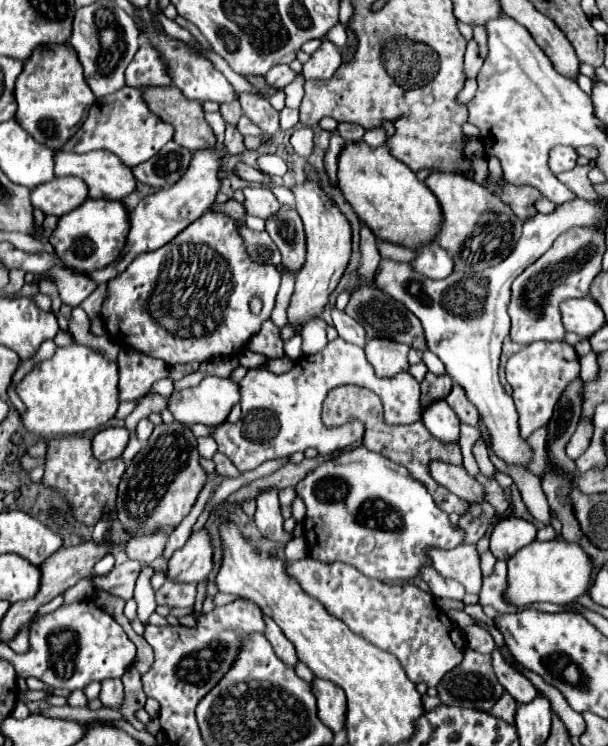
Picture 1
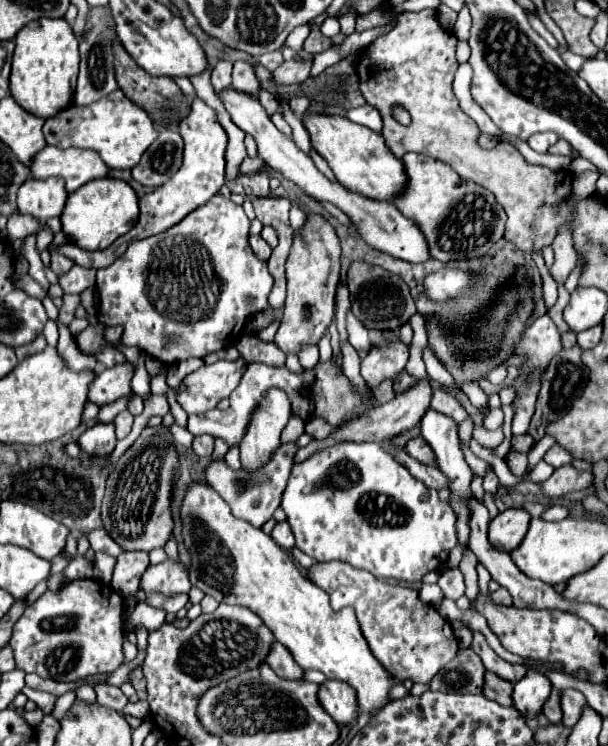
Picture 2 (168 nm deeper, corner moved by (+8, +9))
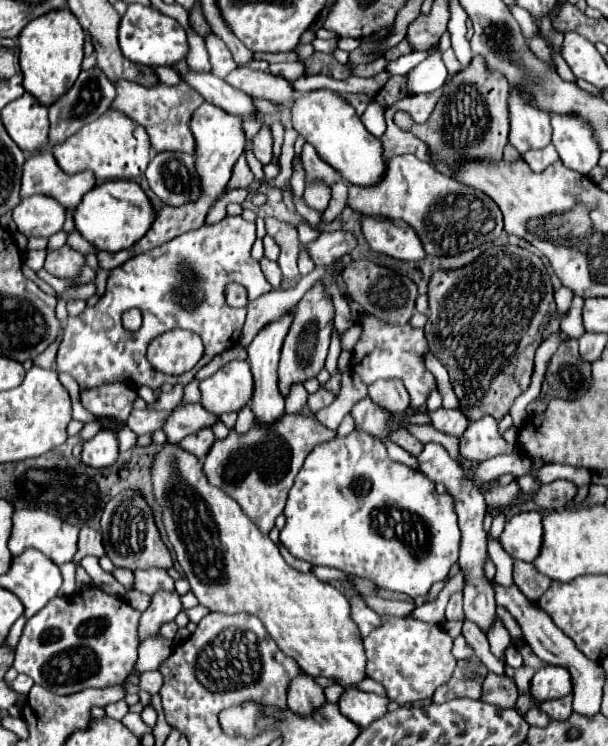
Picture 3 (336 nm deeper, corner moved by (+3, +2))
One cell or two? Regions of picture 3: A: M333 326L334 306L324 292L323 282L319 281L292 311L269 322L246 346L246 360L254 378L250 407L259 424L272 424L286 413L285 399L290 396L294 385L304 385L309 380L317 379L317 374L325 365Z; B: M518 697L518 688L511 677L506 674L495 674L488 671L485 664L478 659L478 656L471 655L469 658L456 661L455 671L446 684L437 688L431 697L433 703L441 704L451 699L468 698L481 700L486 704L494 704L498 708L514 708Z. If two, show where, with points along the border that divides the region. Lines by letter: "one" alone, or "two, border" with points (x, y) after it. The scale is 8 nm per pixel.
A: two, border (293, 310), (292, 321), (284, 337), (277, 362), (277, 387), (278, 391), (285, 398)
B: two, border (488, 671), (481, 684), (480, 699)

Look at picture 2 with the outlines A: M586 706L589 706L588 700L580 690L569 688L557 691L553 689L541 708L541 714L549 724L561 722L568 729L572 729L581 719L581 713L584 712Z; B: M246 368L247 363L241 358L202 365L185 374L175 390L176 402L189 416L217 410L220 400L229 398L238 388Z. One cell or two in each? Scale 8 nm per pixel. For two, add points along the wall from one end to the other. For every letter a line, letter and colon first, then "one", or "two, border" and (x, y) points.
A: two, border (561, 691), (560, 706), (561, 721)
B: one

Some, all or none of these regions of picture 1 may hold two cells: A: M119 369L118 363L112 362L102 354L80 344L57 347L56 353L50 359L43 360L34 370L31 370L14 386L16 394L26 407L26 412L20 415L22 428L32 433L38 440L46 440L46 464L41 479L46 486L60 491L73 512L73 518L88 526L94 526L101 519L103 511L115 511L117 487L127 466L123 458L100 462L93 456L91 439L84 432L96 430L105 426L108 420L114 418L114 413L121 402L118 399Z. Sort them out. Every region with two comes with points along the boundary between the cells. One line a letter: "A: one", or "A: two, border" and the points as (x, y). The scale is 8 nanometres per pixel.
A: two, border (83, 435), (54, 436), (46, 440)

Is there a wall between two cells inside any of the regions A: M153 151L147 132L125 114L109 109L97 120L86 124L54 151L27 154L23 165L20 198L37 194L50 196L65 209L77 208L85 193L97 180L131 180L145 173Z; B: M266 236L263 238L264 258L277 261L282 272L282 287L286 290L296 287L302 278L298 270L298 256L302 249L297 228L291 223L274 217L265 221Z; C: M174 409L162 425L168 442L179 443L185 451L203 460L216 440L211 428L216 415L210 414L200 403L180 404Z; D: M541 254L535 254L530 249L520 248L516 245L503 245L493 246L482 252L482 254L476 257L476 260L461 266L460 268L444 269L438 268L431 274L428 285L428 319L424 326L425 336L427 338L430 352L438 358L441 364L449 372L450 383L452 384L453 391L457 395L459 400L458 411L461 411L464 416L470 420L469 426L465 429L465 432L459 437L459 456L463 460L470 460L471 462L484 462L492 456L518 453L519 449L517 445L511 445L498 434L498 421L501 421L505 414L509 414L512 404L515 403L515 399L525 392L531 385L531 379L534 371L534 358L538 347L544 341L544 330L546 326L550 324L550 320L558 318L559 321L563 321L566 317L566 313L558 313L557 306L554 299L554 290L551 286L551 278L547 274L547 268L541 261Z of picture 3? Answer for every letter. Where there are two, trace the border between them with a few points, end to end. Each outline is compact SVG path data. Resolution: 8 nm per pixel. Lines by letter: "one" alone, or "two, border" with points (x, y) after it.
A: two, border (53, 152), (54, 160), (66, 173), (89, 170), (95, 179)
B: two, border (266, 234), (274, 240), (279, 248), (277, 260)
C: two, border (210, 427), (202, 427), (192, 434), (185, 435), (178, 442)
D: two, border (498, 420), (491, 415), (484, 415), (470, 422)

